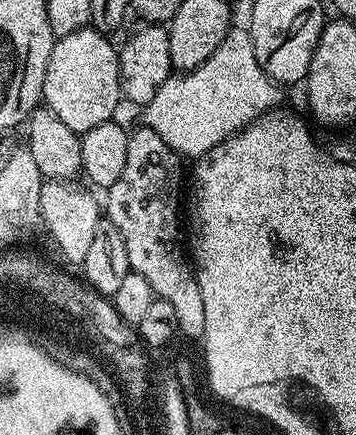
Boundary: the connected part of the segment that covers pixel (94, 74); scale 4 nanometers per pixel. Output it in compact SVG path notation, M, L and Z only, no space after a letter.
M96 28L75 31L54 41L51 56L47 60L41 93L44 105L79 136L110 121L116 115L113 113L116 112L117 105L122 105L123 102L119 50L108 40L110 39Z

